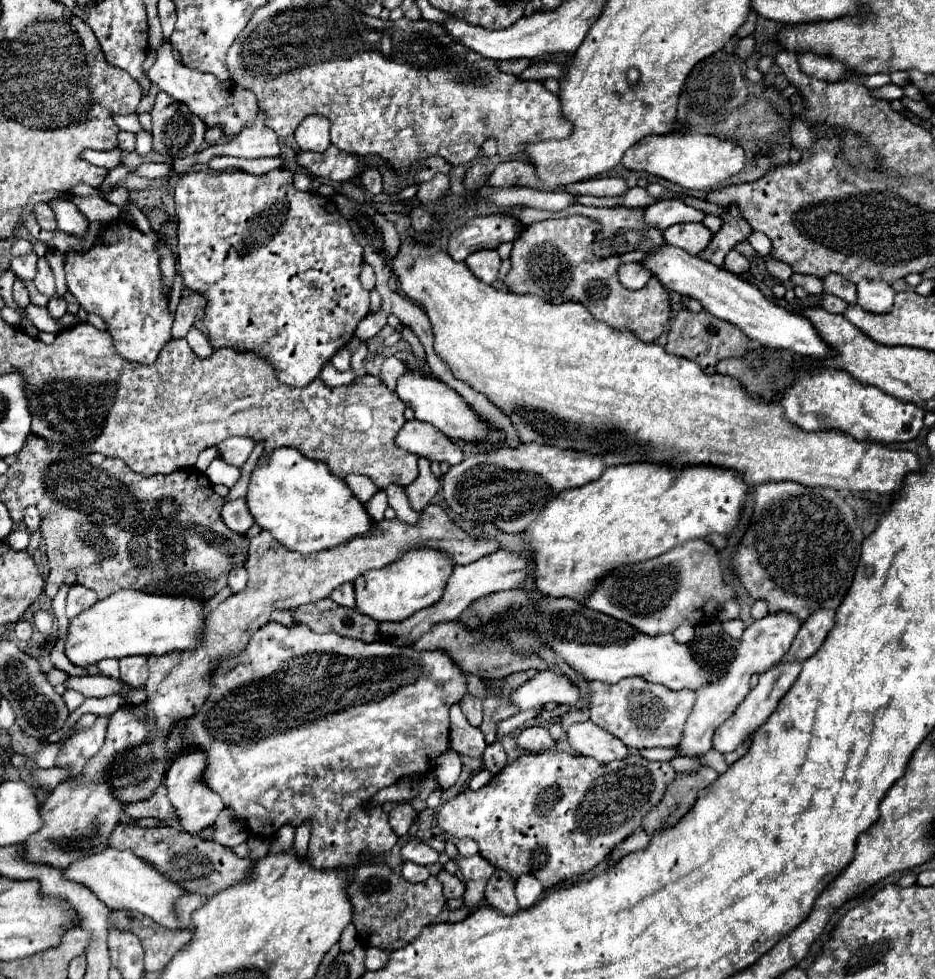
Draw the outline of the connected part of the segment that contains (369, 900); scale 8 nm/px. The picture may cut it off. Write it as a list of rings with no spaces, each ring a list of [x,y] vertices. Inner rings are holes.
[[[367,863],[359,865],[349,877],[347,895],[353,907],[353,925],[357,929],[357,939],[363,949],[379,947],[383,951],[395,951],[405,947],[425,925],[431,925],[437,915],[445,909],[443,887],[437,877],[429,877],[425,883],[407,883],[389,865]]]

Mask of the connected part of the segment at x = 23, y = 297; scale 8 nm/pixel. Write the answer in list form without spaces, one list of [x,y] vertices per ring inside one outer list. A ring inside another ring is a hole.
[[[15,281],[15,285],[13,285],[13,299],[21,307],[29,305],[29,291],[25,289],[25,285],[21,281]]]

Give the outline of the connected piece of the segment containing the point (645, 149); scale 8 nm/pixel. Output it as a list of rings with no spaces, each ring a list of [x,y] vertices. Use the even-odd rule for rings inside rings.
[[[689,133],[685,139],[677,139],[677,135],[649,135],[625,151],[621,165],[629,171],[645,171],[667,179],[685,189],[713,189],[731,175],[743,171],[745,153],[737,141],[725,141],[701,133]]]

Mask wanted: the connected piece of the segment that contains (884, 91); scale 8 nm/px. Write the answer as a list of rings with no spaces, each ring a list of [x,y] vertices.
[[[889,83],[889,85],[881,87],[881,89],[875,89],[873,95],[879,97],[879,99],[889,99],[889,101],[893,101],[893,99],[903,99],[903,97],[905,97],[903,89],[897,87],[897,85],[893,85],[893,83]]]

